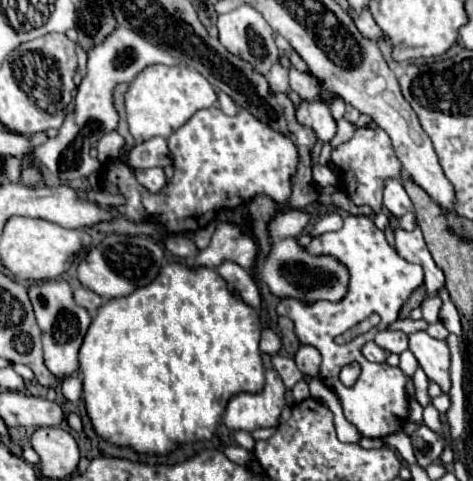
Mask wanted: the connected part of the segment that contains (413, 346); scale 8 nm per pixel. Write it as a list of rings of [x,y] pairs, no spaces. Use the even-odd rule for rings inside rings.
[[[426,331],[410,335],[410,351],[430,381],[438,383],[442,393],[450,391],[450,347],[446,341],[430,337]]]

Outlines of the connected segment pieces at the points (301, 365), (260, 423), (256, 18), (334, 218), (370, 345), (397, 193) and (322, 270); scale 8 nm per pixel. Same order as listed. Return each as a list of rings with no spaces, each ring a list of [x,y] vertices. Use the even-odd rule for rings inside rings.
[[[302,345],[300,351],[294,355],[294,361],[298,365],[298,369],[308,375],[308,377],[318,377],[320,371],[320,353],[310,347],[310,345]]]
[[[268,369],[264,391],[260,391],[256,395],[240,393],[228,401],[226,413],[224,413],[224,425],[230,431],[248,431],[248,433],[252,433],[254,429],[260,429],[260,427],[278,427],[280,413],[282,413],[284,405],[286,405],[286,387],[282,383],[280,375],[274,369]]]
[[[242,5],[230,13],[218,15],[218,31],[220,31],[220,43],[232,55],[238,55],[242,61],[250,63],[254,67],[254,71],[258,71],[260,75],[268,75],[272,65],[278,61],[280,51],[274,43],[274,31],[266,23],[266,19],[258,11],[254,11],[254,7]]]
[[[330,213],[317,221],[313,225],[310,233],[313,237],[317,237],[318,235],[321,235],[325,232],[337,231],[341,229],[342,226],[342,217],[337,213]]]
[[[368,341],[368,343],[364,345],[362,353],[364,353],[364,357],[366,357],[368,361],[374,361],[374,363],[382,363],[382,361],[386,361],[386,351],[380,349],[374,341]]]
[[[388,179],[386,181],[386,189],[384,189],[384,207],[396,217],[400,219],[406,211],[412,209],[412,201],[408,197],[408,193],[404,191],[404,185],[396,179]]]
[[[296,237],[274,241],[270,253],[256,265],[254,275],[280,299],[298,299],[306,305],[316,301],[342,301],[348,291],[350,273],[332,255],[310,255]]]

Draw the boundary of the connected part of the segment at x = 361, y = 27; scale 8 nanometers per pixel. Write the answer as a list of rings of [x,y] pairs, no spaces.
[[[364,11],[362,15],[358,15],[358,17],[354,19],[354,23],[356,23],[358,31],[360,31],[366,39],[376,41],[376,39],[382,35],[382,29],[374,23],[374,19],[372,19],[372,15],[370,15],[368,11]]]

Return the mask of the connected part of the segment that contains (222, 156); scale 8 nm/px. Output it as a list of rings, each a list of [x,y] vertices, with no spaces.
[[[218,107],[200,109],[168,139],[168,147],[174,157],[174,181],[158,195],[140,187],[128,165],[108,165],[102,181],[108,191],[126,197],[126,205],[118,207],[124,217],[136,223],[142,219],[154,219],[164,223],[172,233],[198,231],[214,219],[214,213],[234,209],[252,201],[256,195],[266,195],[274,201],[288,201],[292,193],[292,177],[298,164],[296,146],[290,138],[282,137],[268,124],[254,119],[254,115],[244,107],[240,107],[232,117],[222,113]]]

